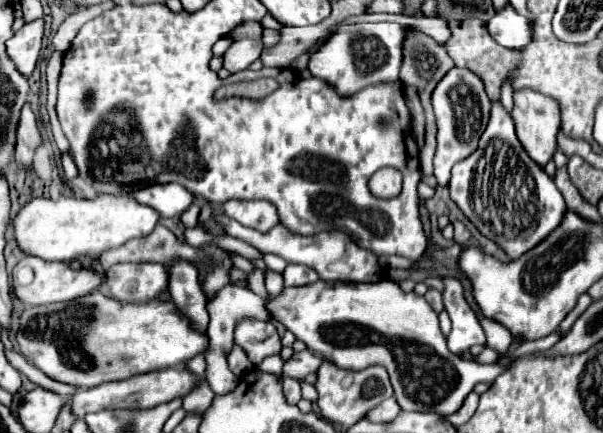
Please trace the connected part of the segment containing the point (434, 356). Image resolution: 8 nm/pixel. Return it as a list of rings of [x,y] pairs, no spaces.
[[[389,279],[375,283],[317,281],[305,287],[285,287],[279,297],[267,297],[267,309],[315,355],[329,357],[341,369],[385,365],[403,411],[451,415],[473,391],[475,383],[491,383],[511,365],[481,365],[453,355],[441,335],[433,307],[423,297],[401,291]]]

